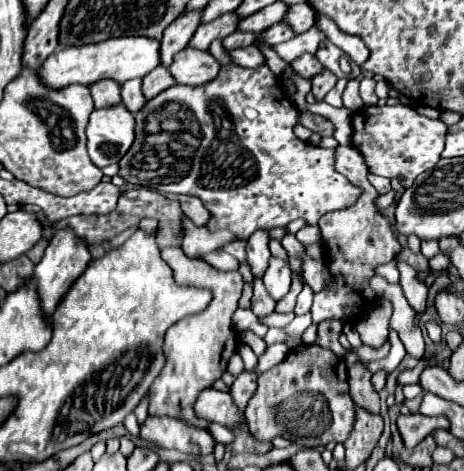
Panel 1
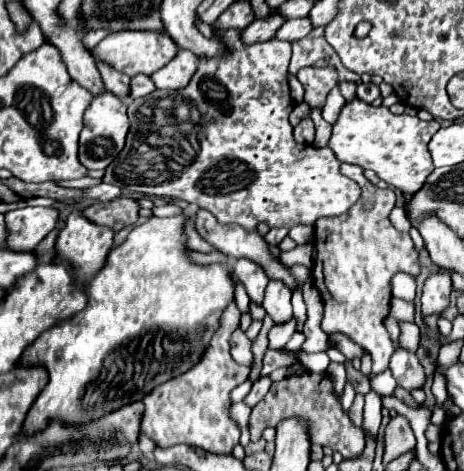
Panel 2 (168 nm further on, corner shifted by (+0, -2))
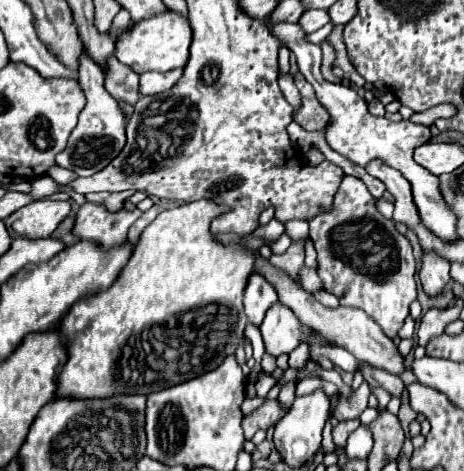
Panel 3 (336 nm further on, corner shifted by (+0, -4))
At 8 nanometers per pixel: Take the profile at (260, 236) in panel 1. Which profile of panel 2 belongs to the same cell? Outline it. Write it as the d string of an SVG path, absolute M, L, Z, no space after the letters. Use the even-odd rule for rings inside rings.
M240 258L234 264L234 274L244 284L246 294L250 296L250 302L262 304L264 290L266 290L266 284L268 284L268 278L266 278L264 270L260 266L256 266L254 262L248 262L246 258Z

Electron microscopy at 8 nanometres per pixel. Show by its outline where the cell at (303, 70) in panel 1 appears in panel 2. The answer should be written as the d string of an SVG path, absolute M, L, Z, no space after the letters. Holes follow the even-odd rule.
M324 66L324 68L302 68L296 76L304 86L304 102L310 108L324 108L328 92L338 82L336 70L330 68L330 66Z

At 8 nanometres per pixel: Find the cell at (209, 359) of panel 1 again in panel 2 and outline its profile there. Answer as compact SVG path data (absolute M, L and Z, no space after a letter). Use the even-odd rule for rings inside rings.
M232 302L224 310L220 328L214 334L202 360L186 374L156 386L150 394L144 396L142 402L146 410L142 418L142 432L154 440L156 446L168 448L176 444L188 444L212 454L232 454L232 448L240 438L240 426L230 418L230 392L250 374L248 366L236 364L230 356L230 338L238 326L240 312L236 308L236 302Z

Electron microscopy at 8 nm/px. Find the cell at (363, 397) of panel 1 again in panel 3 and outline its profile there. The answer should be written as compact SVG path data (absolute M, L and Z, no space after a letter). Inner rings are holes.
M356 418L356 420L344 420L344 422L340 422L340 424L332 430L334 444L336 444L336 446L344 446L346 440L348 440L348 436L350 436L350 432L354 432L358 426L360 426L360 420L358 420L358 418Z

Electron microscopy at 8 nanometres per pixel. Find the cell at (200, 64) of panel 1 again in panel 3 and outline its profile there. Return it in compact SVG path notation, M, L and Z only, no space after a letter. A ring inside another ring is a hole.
M174 68L168 72L144 72L140 74L140 94L160 94L166 92L168 88L172 88L180 76L182 76L182 68Z

